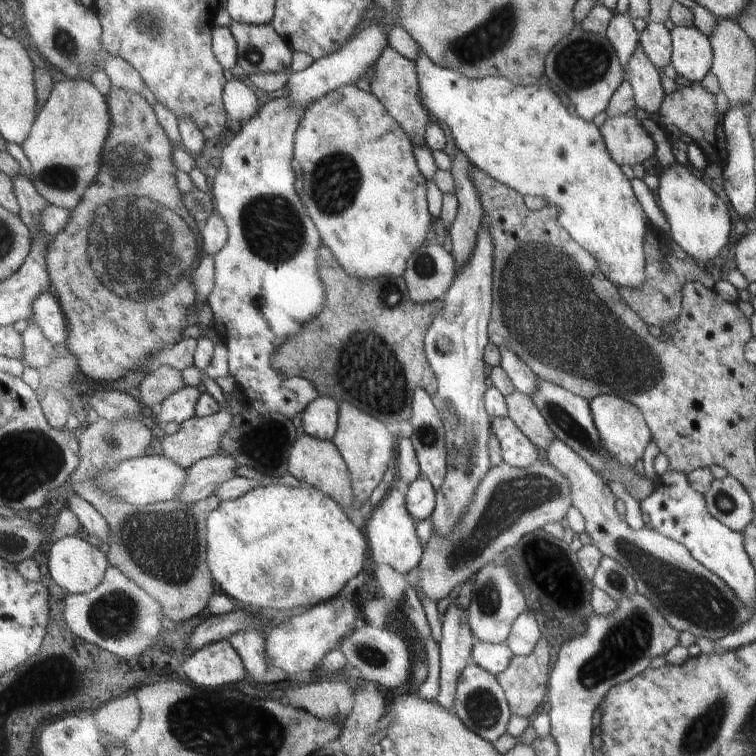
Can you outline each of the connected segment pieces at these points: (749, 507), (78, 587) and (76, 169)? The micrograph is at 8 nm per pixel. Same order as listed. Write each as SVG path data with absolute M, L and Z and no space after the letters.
M732 475L714 479L704 498L712 516L732 530L743 533L752 522L755 513L752 499Z
M68 532L66 537L53 543L50 566L53 577L72 595L83 595L96 590L107 577L111 568L109 555L81 538L80 532Z
M66 78L55 84L30 138L22 146L32 164L31 178L48 202L71 211L79 208L87 190L97 182L112 127L108 96L91 80Z

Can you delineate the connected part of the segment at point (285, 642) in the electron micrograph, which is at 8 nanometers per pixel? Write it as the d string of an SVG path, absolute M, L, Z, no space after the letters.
M341 598L338 603L318 605L310 612L293 616L275 625L267 639L271 662L290 674L292 672L296 674L300 670L316 670L328 653L336 650L338 643L360 623L356 618L358 616L356 605L353 601L350 603Z

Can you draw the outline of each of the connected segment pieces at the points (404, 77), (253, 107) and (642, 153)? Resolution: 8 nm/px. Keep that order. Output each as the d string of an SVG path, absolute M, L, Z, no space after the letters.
M389 44L377 62L376 70L377 75L373 81L370 81L373 93L388 107L388 110L396 117L404 130L408 131L414 142L420 143L422 146L426 145L426 128L435 119L421 97L417 62L412 62Z
M242 78L229 81L224 91L224 102L229 118L242 125L248 124L263 112L260 96Z
M635 117L607 118L599 131L607 151L618 166L643 164L646 159L656 156L655 143Z

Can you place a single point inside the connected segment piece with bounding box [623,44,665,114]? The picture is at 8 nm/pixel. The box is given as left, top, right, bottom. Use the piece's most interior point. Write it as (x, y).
(644, 78)

